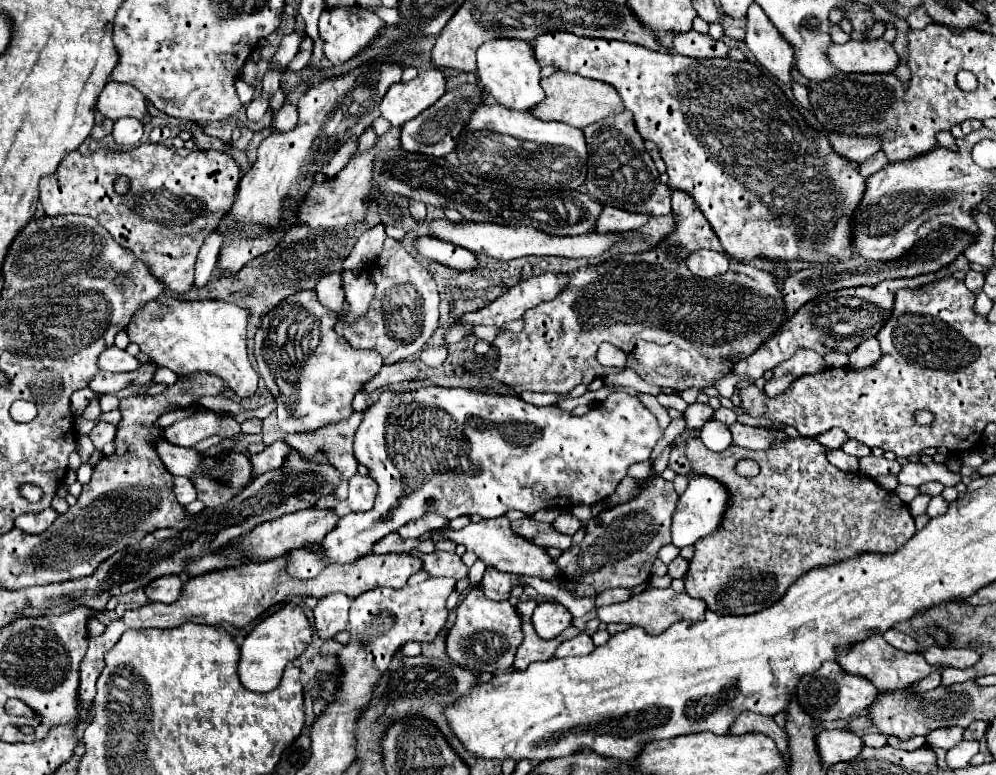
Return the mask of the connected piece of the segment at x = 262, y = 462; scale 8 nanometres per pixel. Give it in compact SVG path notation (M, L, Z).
M276 441L266 447L266 451L258 455L250 455L250 465L252 465L252 481L260 477L266 471L280 471L290 455L292 447L286 445L284 441Z

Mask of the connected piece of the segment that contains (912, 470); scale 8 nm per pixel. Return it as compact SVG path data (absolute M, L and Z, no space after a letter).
M906 463L898 473L898 481L914 487L926 481L940 481L944 487L954 487L960 483L960 475L948 471L944 463Z

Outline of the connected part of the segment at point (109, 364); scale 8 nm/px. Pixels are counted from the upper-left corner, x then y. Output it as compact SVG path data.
M110 347L100 355L100 369L110 371L110 373L136 371L138 367L140 367L140 361L118 347Z

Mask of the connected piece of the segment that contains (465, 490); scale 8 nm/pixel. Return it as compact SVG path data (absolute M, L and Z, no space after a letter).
M422 387L408 393L384 391L380 399L364 411L364 419L354 435L354 455L358 463L368 467L370 477L378 483L376 505L370 511L348 513L342 517L338 527L320 541L320 553L324 557L318 557L318 551L292 549L286 557L286 573L292 579L312 579L330 563L354 563L372 553L382 537L428 513L446 519L474 513L482 517L500 517L512 509L518 509L524 515L534 515L544 507L564 509L580 503L594 505L616 489L630 465L650 459L660 437L662 431L656 425L656 417L638 401L638 397L624 391L610 393L604 405L590 407L590 411L580 417L558 405L530 405L518 395L446 387Z

